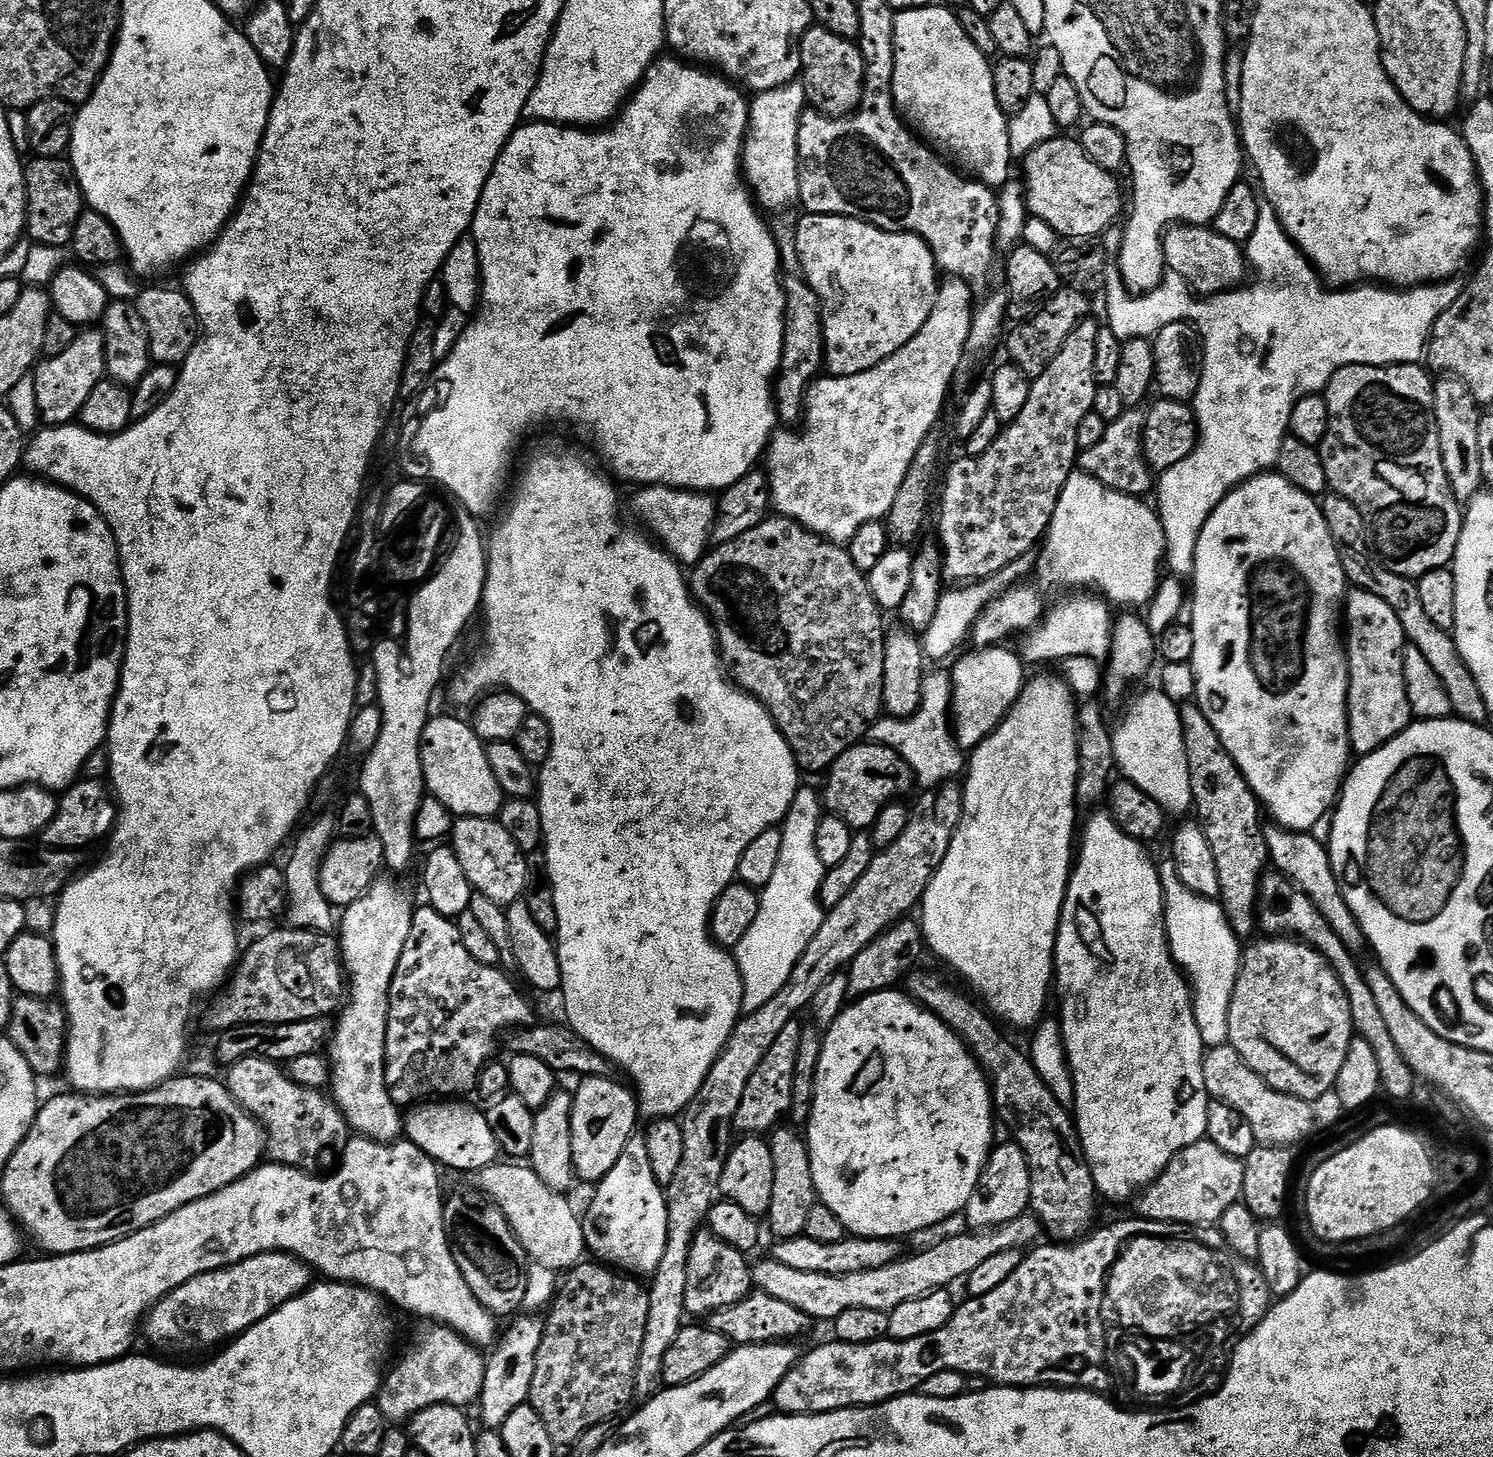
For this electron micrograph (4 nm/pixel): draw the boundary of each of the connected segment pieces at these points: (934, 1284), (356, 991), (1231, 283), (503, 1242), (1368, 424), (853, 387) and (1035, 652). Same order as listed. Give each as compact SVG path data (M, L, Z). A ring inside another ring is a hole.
M1025 1214L997 1228L964 1230L961 1236L948 1236L917 1256L905 1255L890 1266L878 1270L862 1270L841 1276L806 1274L805 1271L790 1270L774 1259L765 1258L760 1265L752 1268L752 1282L759 1291L802 1310L813 1321L834 1322L838 1314L843 1314L845 1310L882 1310L890 1313L902 1306L902 1302L914 1302L914 1298L947 1289L952 1286L948 1284L955 1280L963 1281L974 1270L978 1270L982 1262L994 1258L994 1254L1015 1248L1031 1249L1041 1239L1039 1236L1042 1236L1040 1221L1031 1214Z
M383 880L373 884L365 896L358 898L358 902L343 909L344 921L341 924L339 921L338 924L340 954L344 957L345 973L350 977L350 999L339 1013L340 1021L334 1024L334 1031L326 1048L326 1059L332 1070L330 1095L339 1106L340 1113L346 1118L349 1129L357 1137L375 1140L377 1144L391 1144L401 1139L404 1131L404 1116L390 1098L384 1077L386 1026L390 1006L390 986L394 978L394 970L398 970L398 958L402 958L406 938L410 938L414 903L412 904L411 898L398 885Z
M1181 224L1169 227L1164 233L1164 262L1171 275L1180 277L1197 297L1217 296L1220 292L1231 292L1245 283L1246 256L1241 245L1218 234L1215 227L1198 224Z
M464 1196L447 1197L444 1229L448 1235L448 1245L458 1270L462 1270L462 1278L466 1278L466 1286L474 1290L474 1298L478 1298L481 1306L497 1318L512 1318L524 1307L530 1261L495 1204L483 1203L467 1200Z
M1347 364L1344 368L1339 368L1334 374L1334 378L1330 378L1327 388L1322 393L1330 414L1330 422L1326 430L1326 438L1318 447L1322 466L1326 466L1329 489L1335 495L1346 498L1346 502L1354 502L1354 506L1358 506L1358 514L1362 514L1364 532L1371 551L1379 557L1384 567L1394 574L1409 578L1418 578L1430 570L1449 567L1452 559L1456 557L1458 538L1462 534L1462 526L1464 525L1461 501L1457 500L1450 490L1450 482L1446 478L1446 466L1442 466L1442 450L1438 446L1438 430L1436 429L1434 402L1432 401L1433 383L1433 377L1420 364L1386 364L1383 366L1378 364Z
M955 278L939 285L936 301L932 307L930 318L902 350L898 350L890 358L883 360L878 366L866 370L862 374L853 376L825 375L818 378L808 387L808 397L804 399L804 419L799 430L780 430L773 435L766 449L766 471L768 473L768 488L772 491L772 508L779 515L790 518L794 522L801 524L803 528L808 528L814 534L818 534L823 540L832 540L841 546L847 545L849 540L858 534L861 526L866 526L866 522L871 520L883 521L890 510L890 505L894 503L894 498L898 495L898 486L902 486L902 478L906 478L906 470L910 470L910 462L914 462L914 454L918 454L918 446L922 446L922 438L932 428L937 427L940 411L944 408L944 399L948 396L948 387L952 384L952 379L956 376L956 371L960 368L960 360L965 359L964 346L968 337L968 330L972 325L972 314L974 311L974 299L967 283Z
M1068 594L1065 600L1047 609L1046 615L1035 628L1023 637L1024 645L1018 648L1025 665L1044 664L1048 652L1060 652L1061 661L1085 656L1097 662L1107 661L1112 652L1113 609L1096 594Z

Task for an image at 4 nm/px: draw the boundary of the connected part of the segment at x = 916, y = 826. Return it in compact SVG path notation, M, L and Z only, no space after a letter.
M947 782L938 785L936 788L927 789L923 793L924 797L917 802L916 805L912 804L910 811L911 816L909 821L906 822L906 828L902 834L899 835L898 840L893 845L883 850L877 851L876 856L870 862L870 870L866 870L866 874L862 874L862 879L858 881L858 886L854 886L854 890L850 890L850 894L846 894L846 898L842 898L842 902L838 902L838 906L827 909L822 926L818 926L818 934L814 934L814 938L810 938L810 946L806 946L806 950L802 954L802 958L798 958L798 966L794 966L794 970L790 974L790 978L786 982L786 986L782 986L782 990L778 990L778 994L774 994L774 998L770 998L770 1002L766 1002L766 1006L762 1006L762 1010L754 1010L753 1012L741 1015L740 1020L736 1024L735 1030L730 1034L730 1038L726 1042L726 1046L722 1050L722 1054L714 1062L714 1066L710 1070L710 1074L706 1074L706 1082L702 1082L702 1086L698 1090L698 1094L693 1098L691 1104L688 1105L686 1111L682 1116L682 1123L684 1126L683 1139L683 1153L682 1163L678 1166L678 1171L674 1174L674 1182L670 1182L666 1186L666 1195L668 1198L668 1237L666 1238L666 1254L662 1254L662 1262L658 1266L658 1270L652 1273L650 1277L650 1287L648 1288L648 1297L650 1298L650 1314L646 1317L646 1336L642 1338L642 1352L638 1354L638 1368L634 1374L634 1388L633 1393L637 1401L643 1402L656 1395L662 1387L662 1358L666 1358L666 1350L670 1350L670 1345L674 1343L674 1338L678 1338L681 1328L686 1324L686 1313L684 1311L684 1294L686 1292L686 1266L690 1262L690 1246L694 1242L697 1232L701 1231L705 1227L708 1212L712 1209L712 1205L716 1203L718 1199L718 1193L720 1190L720 1179L722 1178L722 1170L726 1166L728 1161L728 1154L732 1151L732 1145L734 1143L734 1125L736 1123L736 1115L738 1114L738 1102L742 1102L742 1093L746 1090L746 1085L750 1083L750 1078L754 1074L754 1070L758 1070L758 1066L762 1062L762 1058L766 1058L766 1053L770 1051L770 1046L774 1046L774 1038L778 1038L779 1032L786 1027L786 1022L797 1019L800 1012L809 1007L814 998L814 994L818 994L818 990L822 990L822 985L830 979L836 972L847 969L848 965L852 963L852 960L858 953L864 949L867 944L874 942L879 938L887 928L891 928L897 920L905 919L909 915L908 912L912 907L919 905L924 898L924 892L930 886L930 882L934 878L934 874L938 870L938 866L942 866L942 858L946 858L946 853L950 848L950 842L953 841L953 834L957 830L958 822L961 821L961 816L964 813L964 793L963 787L956 782Z

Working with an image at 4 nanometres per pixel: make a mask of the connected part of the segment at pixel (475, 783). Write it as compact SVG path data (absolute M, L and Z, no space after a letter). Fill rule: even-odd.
M433 715L420 739L420 761L424 771L424 787L442 806L451 810L453 817L473 816L474 818L496 818L506 803L504 791L494 778L494 770L488 761L485 741L477 736L471 723L455 720L452 716Z

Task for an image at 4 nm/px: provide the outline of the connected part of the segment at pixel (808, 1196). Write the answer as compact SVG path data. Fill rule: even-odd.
M780 1126L771 1133L768 1145L770 1154L774 1154L774 1198L770 1198L770 1210L766 1224L772 1227L776 1240L790 1240L804 1235L806 1218L810 1218L810 1210L818 1203L814 1178L810 1170L810 1154L808 1142L792 1128Z

